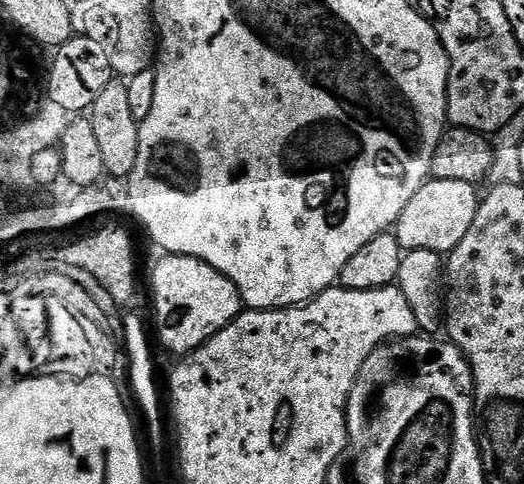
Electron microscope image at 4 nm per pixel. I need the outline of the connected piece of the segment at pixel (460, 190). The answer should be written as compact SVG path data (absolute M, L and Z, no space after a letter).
M433 178L424 182L411 196L411 204L403 208L397 218L395 233L402 251L408 252L427 249L442 256L448 255L467 236L471 228L471 220L475 220L475 212L479 201L478 187L463 180L439 180Z

